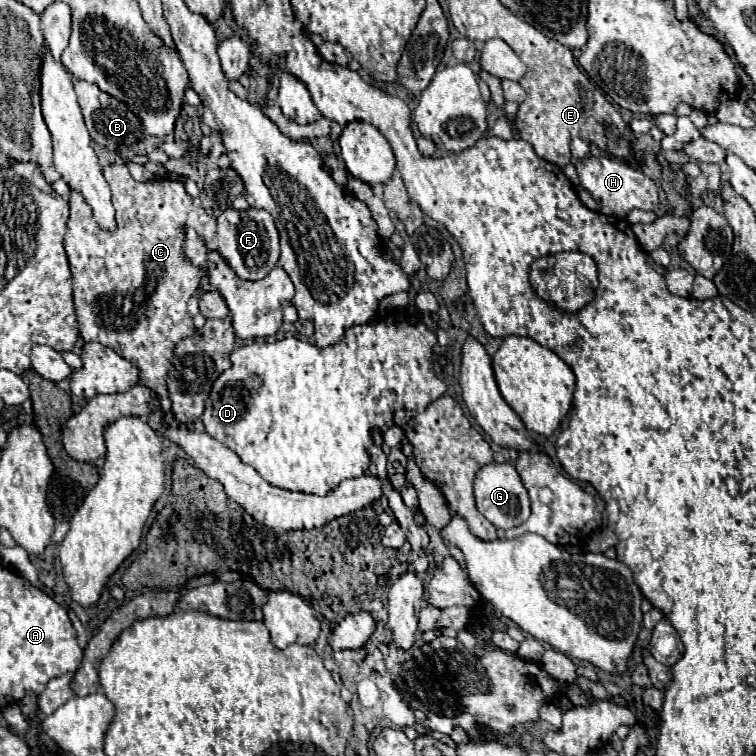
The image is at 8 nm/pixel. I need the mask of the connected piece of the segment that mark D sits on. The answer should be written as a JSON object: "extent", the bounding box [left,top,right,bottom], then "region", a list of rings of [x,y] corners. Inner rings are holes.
{"extent":[202,315,448,496],"region":[[[390,315],[390,320],[382,320],[378,324],[362,324],[362,326],[352,326],[346,330],[346,334],[342,336],[342,340],[334,346],[326,346],[326,348],[318,348],[314,344],[302,342],[294,336],[276,340],[276,342],[264,342],[264,344],[248,344],[242,348],[236,348],[230,354],[232,366],[228,370],[224,370],[216,382],[212,384],[210,396],[206,400],[206,408],[202,414],[202,422],[206,426],[206,432],[216,438],[218,442],[222,442],[224,446],[228,446],[232,452],[236,452],[240,456],[240,460],[244,464],[250,464],[266,482],[270,482],[272,486],[284,488],[284,490],[296,490],[296,492],[306,492],[306,494],[316,494],[316,496],[324,496],[330,488],[338,486],[342,480],[346,478],[356,478],[360,474],[364,474],[368,470],[368,446],[372,444],[370,438],[370,430],[372,428],[380,428],[382,432],[386,428],[392,426],[392,416],[398,408],[408,408],[408,410],[416,410],[422,412],[430,402],[434,402],[436,398],[440,398],[442,394],[446,394],[448,386],[438,380],[434,376],[432,370],[432,352],[436,346],[436,334],[426,328],[426,324],[422,324],[416,318],[408,318],[407,315],[403,317],[394,317]]]}

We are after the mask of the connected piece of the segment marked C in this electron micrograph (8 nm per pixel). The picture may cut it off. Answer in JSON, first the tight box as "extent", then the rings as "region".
{"extent":[64,164,216,412],"region":[[[106,164],[102,170],[104,178],[110,182],[112,190],[112,206],[116,210],[116,230],[102,230],[94,220],[92,208],[84,202],[84,196],[78,190],[70,192],[70,218],[64,236],[64,250],[68,256],[72,284],[74,284],[74,306],[76,318],[80,326],[80,336],[86,342],[100,342],[130,364],[140,370],[140,384],[154,390],[160,398],[160,408],[164,412],[170,410],[168,398],[168,372],[172,368],[172,354],[180,340],[190,338],[194,330],[192,316],[186,310],[188,298],[198,290],[202,276],[206,270],[202,266],[194,266],[182,250],[186,226],[194,228],[208,250],[216,250],[216,218],[206,214],[204,208],[196,208],[192,198],[186,194],[182,182],[178,180],[152,180],[152,182],[136,182],[124,164]]]}

